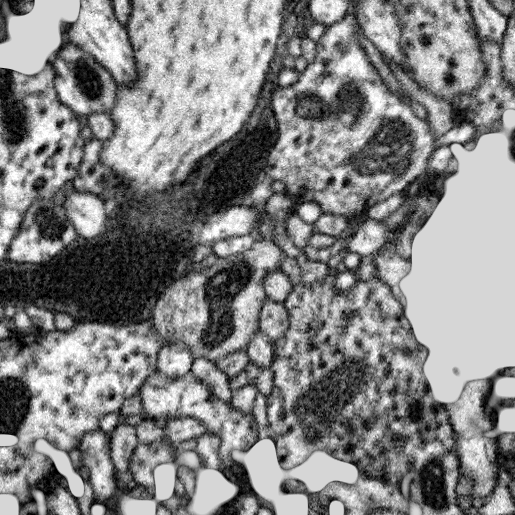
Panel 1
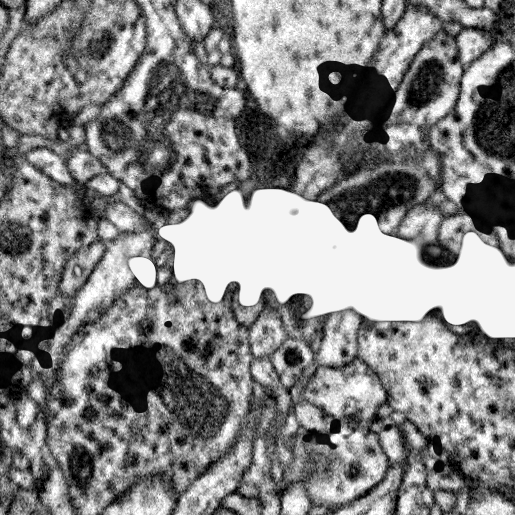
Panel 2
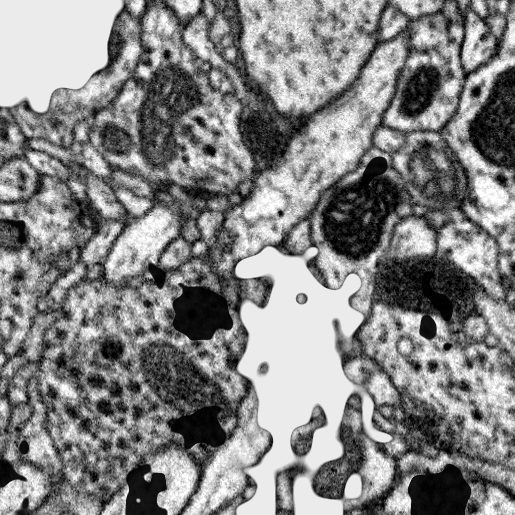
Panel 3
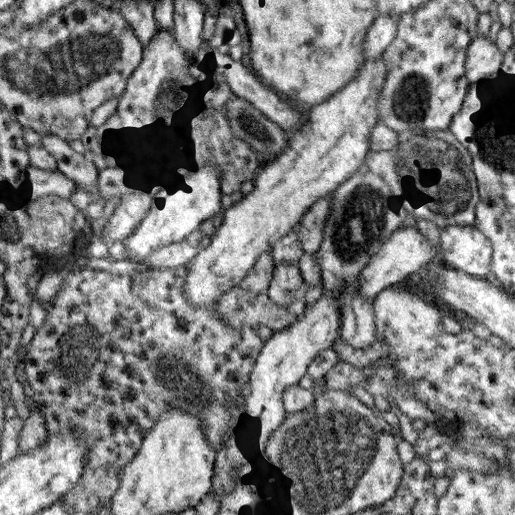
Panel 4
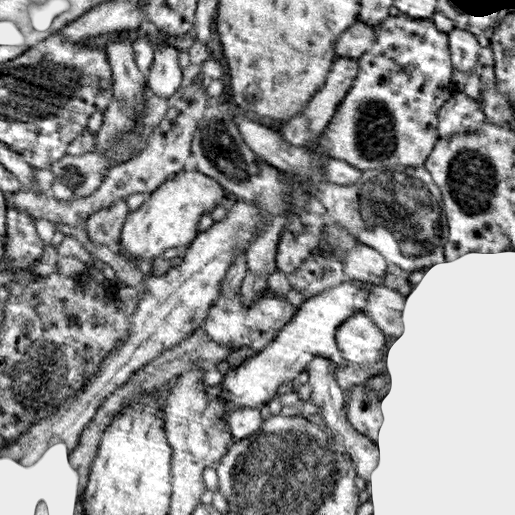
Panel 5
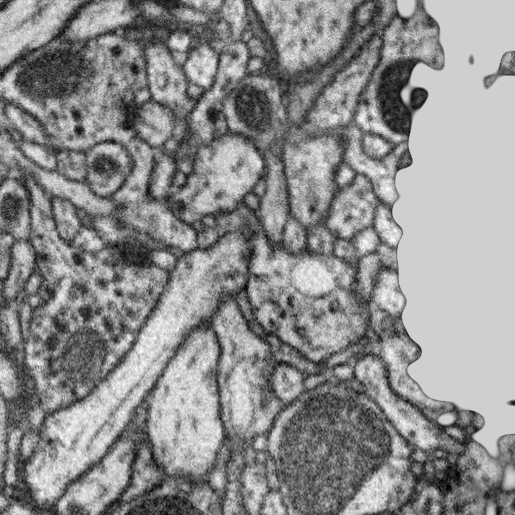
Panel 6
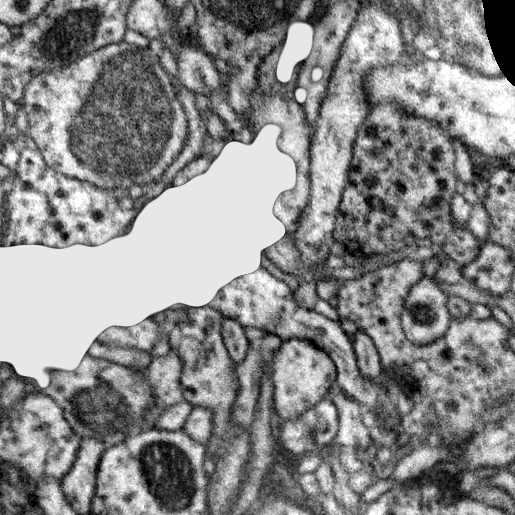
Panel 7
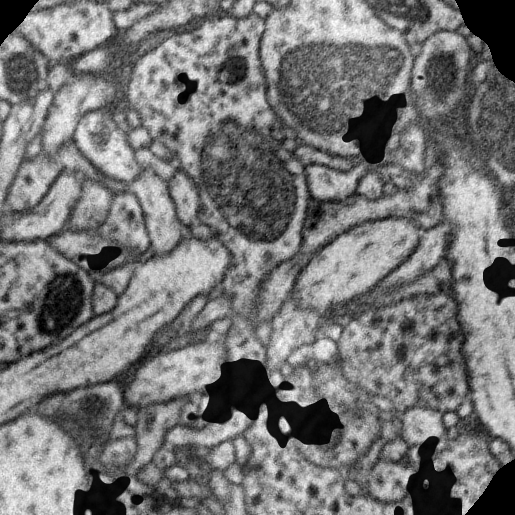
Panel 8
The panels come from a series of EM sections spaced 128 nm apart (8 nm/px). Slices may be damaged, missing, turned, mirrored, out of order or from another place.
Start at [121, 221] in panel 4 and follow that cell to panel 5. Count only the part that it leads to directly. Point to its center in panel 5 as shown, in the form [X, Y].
[106, 227]

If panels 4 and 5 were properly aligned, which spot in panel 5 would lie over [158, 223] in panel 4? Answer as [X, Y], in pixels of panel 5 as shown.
[123, 249]

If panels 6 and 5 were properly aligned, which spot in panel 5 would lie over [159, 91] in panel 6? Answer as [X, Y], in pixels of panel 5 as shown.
[125, 114]

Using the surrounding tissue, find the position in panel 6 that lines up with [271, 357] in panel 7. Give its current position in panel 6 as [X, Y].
[263, 180]

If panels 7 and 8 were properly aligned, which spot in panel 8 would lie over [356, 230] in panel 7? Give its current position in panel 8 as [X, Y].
[361, 343]

